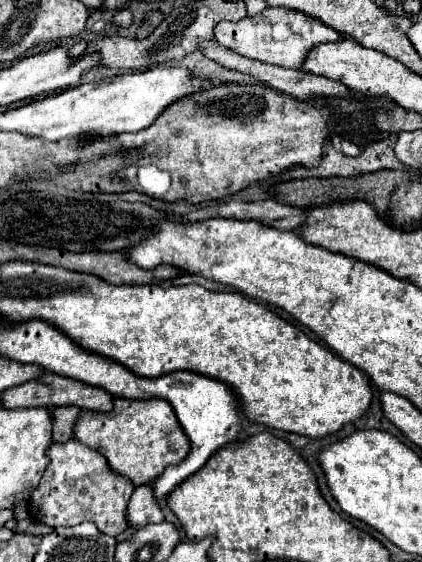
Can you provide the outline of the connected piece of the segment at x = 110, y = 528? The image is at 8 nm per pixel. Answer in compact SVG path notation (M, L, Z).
M72 438L64 444L52 444L48 456L50 464L28 502L28 506L32 506L32 520L52 528L76 526L90 520L108 536L118 536L130 528L130 522L126 520L126 504L134 492L134 484L130 484L122 474L116 474L102 454Z

